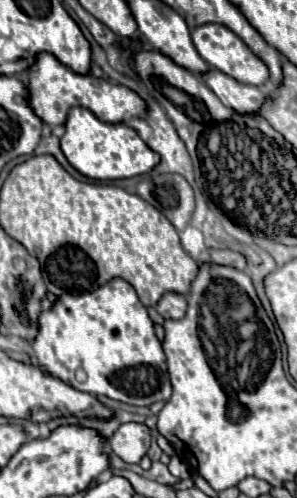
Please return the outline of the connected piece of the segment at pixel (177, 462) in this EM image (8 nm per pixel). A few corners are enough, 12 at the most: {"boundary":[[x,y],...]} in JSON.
{"boundary":[[172,456],[168,468],[180,480],[191,477],[178,456]]}

